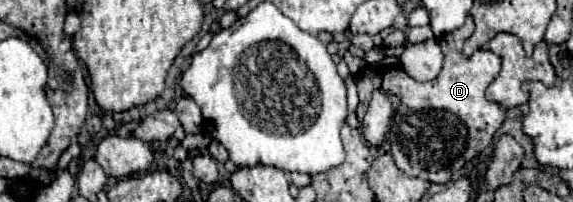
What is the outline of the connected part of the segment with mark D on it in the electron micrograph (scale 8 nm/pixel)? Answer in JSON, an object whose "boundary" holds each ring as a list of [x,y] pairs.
{"boundary":[[[468,16],[464,26],[440,36],[438,44],[442,46],[444,52],[444,66],[442,72],[430,80],[430,82],[416,82],[414,78],[410,78],[400,66],[392,66],[390,70],[384,72],[384,82],[382,82],[382,90],[392,92],[396,96],[400,96],[400,106],[394,114],[394,122],[392,128],[388,132],[388,142],[392,144],[392,156],[394,162],[400,170],[404,170],[408,176],[416,176],[422,178],[426,182],[434,182],[434,184],[446,184],[454,172],[458,172],[466,162],[474,160],[494,138],[494,132],[504,124],[506,114],[500,108],[500,104],[486,100],[484,92],[490,86],[490,82],[498,76],[500,72],[500,58],[492,52],[484,52],[478,50],[472,56],[464,56],[462,54],[462,46],[464,40],[474,32],[474,22]]]}

